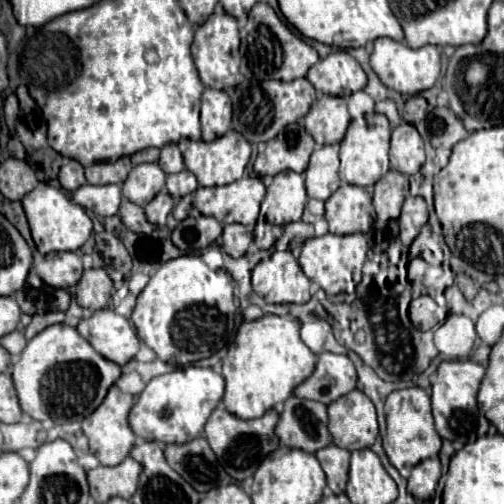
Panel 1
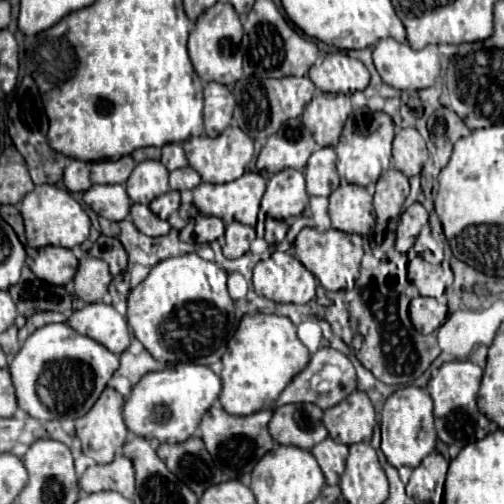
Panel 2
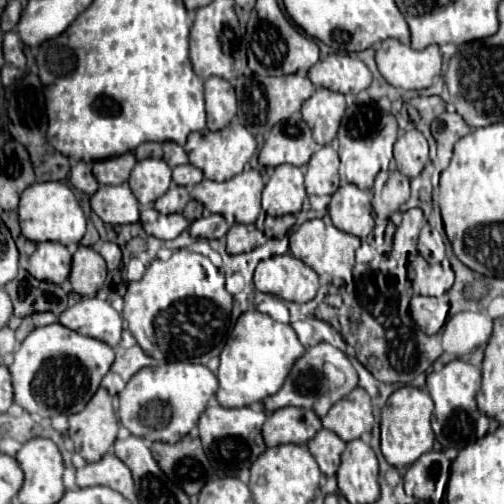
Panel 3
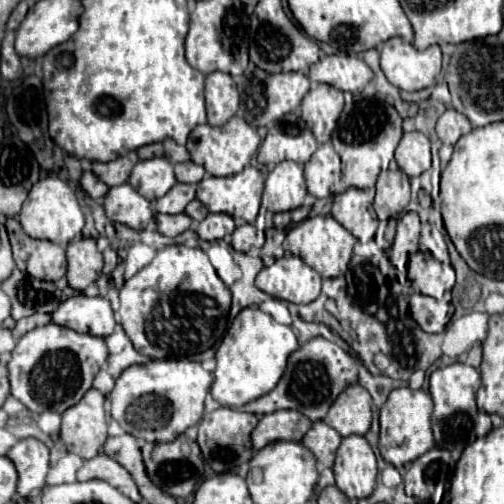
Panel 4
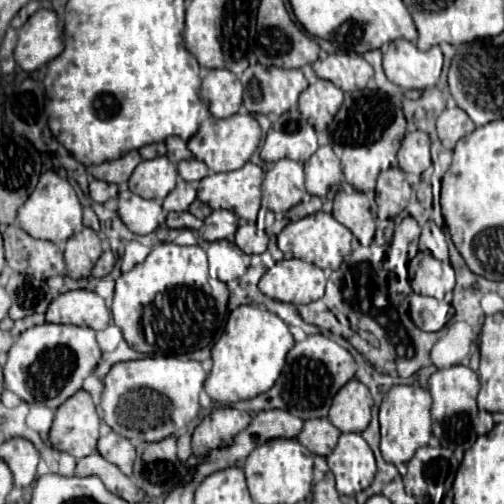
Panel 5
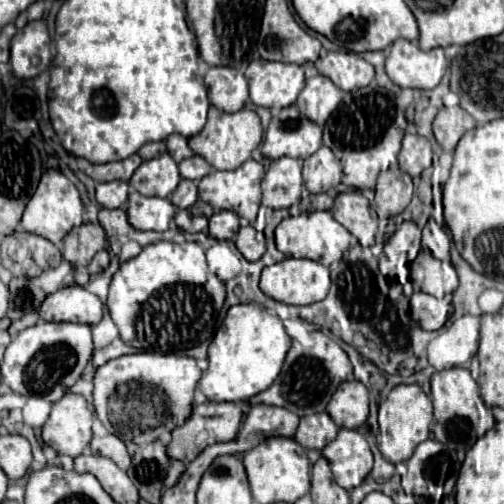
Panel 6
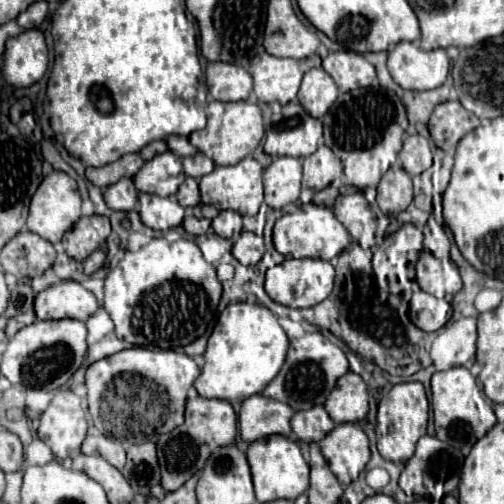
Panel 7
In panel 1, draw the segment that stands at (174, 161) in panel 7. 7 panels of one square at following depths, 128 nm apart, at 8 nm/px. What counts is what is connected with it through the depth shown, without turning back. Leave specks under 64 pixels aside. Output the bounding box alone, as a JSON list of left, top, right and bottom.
[122,164,166,206]

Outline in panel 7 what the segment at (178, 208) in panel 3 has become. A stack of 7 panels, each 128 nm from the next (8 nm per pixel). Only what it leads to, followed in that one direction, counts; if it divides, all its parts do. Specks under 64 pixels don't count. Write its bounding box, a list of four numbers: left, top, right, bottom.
[176,178,200,208]

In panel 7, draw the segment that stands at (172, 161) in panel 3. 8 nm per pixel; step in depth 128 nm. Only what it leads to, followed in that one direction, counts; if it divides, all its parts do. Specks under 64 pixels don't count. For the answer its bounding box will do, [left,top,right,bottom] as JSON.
[166,136,198,158]

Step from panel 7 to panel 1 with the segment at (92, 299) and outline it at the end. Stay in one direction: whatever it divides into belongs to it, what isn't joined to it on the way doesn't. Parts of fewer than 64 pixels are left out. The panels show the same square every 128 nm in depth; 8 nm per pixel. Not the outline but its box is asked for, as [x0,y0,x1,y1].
[78,308,140,366]

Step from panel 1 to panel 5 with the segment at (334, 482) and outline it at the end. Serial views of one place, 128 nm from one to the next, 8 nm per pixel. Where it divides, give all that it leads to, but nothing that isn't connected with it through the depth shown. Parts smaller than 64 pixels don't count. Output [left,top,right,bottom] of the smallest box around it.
[298,418,340,456]

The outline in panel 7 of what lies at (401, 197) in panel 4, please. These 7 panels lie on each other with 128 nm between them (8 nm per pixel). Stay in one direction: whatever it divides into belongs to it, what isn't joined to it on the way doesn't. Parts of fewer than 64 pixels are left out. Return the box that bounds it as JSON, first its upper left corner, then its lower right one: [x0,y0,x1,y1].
[376,168,412,214]

